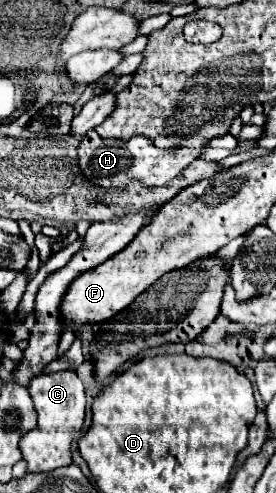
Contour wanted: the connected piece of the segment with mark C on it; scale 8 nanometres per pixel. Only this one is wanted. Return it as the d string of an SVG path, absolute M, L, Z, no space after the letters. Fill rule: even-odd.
M72 370L56 374L40 374L32 378L28 390L30 396L34 398L34 406L38 412L36 428L20 438L20 450L22 458L28 464L28 472L52 472L56 468L72 464L70 444L74 436L82 430L84 410L86 410L86 394L82 380Z

